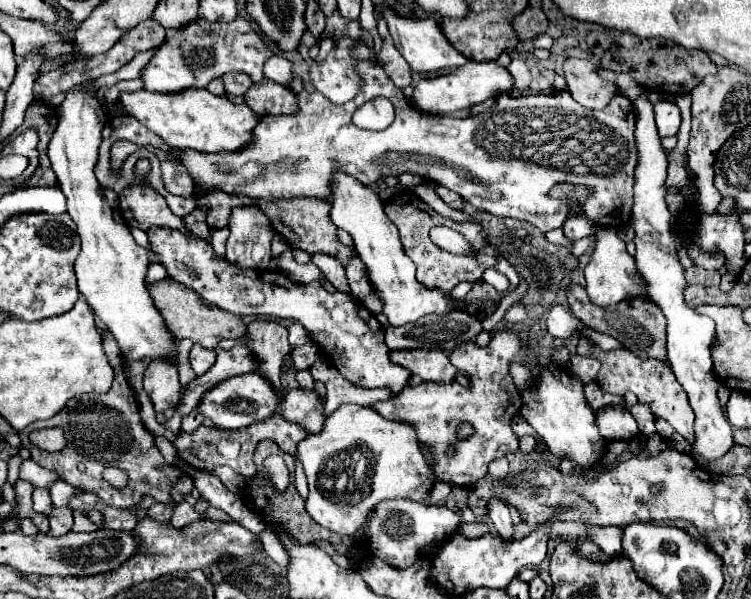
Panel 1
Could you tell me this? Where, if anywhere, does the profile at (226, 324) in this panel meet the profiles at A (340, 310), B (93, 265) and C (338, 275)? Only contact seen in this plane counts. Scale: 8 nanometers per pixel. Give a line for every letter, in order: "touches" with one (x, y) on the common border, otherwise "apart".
A: touches (202, 297)
B: touches (162, 314)
C: apart

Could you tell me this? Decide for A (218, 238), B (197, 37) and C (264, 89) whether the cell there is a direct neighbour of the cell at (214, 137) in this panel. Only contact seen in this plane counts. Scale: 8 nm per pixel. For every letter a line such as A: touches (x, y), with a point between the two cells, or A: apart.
A: apart
B: touches (173, 92)
C: touches (251, 110)

